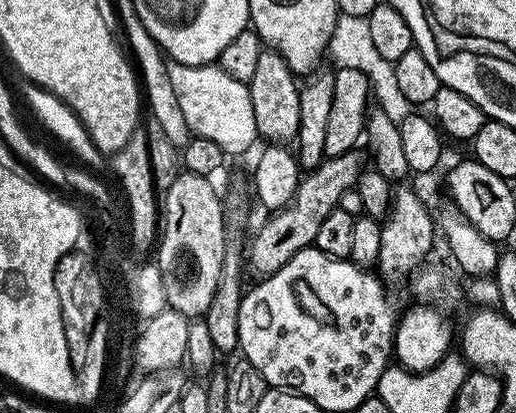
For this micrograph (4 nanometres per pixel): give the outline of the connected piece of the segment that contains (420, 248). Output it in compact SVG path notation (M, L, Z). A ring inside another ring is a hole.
M402 188L393 193L392 207L389 210L389 215L386 216L384 223L381 225L382 233L380 234L380 252L376 263L376 272L379 277L387 285L393 286L401 280L409 281L415 275L416 270L423 267L422 259L429 254L434 248L434 236L436 240L436 220L426 209L426 204L413 192L410 188Z

